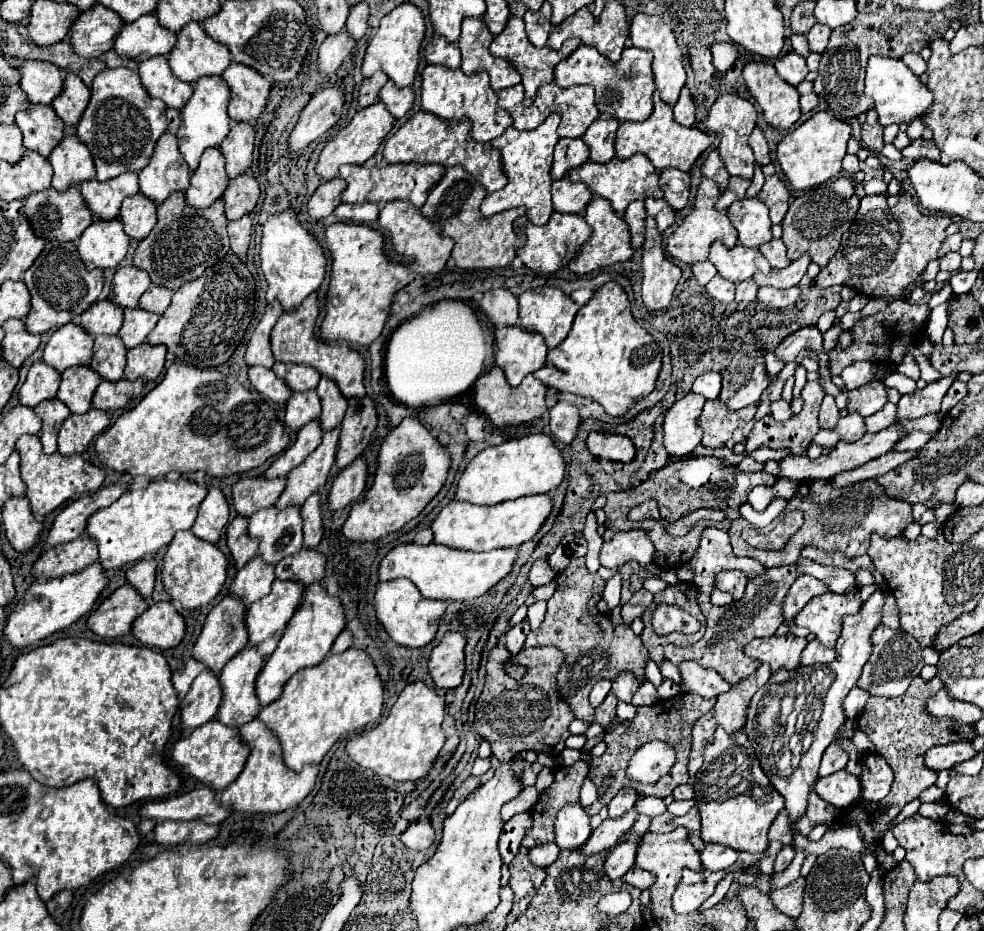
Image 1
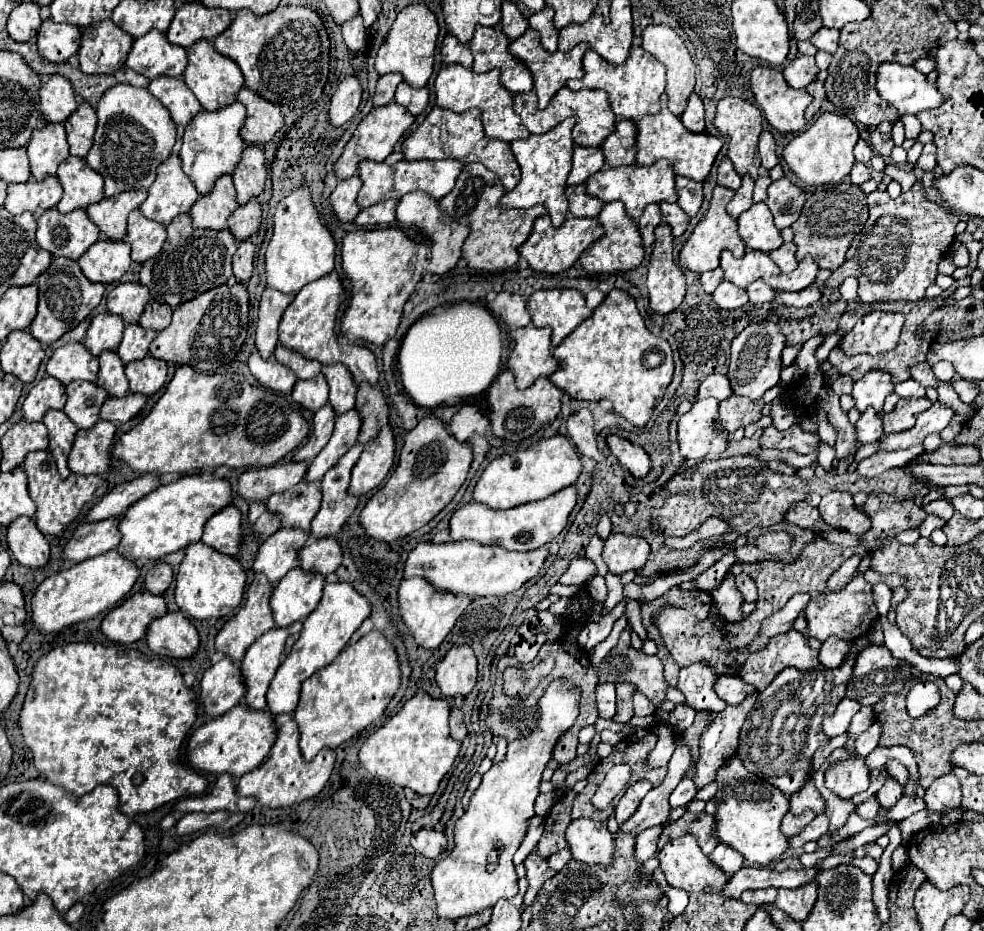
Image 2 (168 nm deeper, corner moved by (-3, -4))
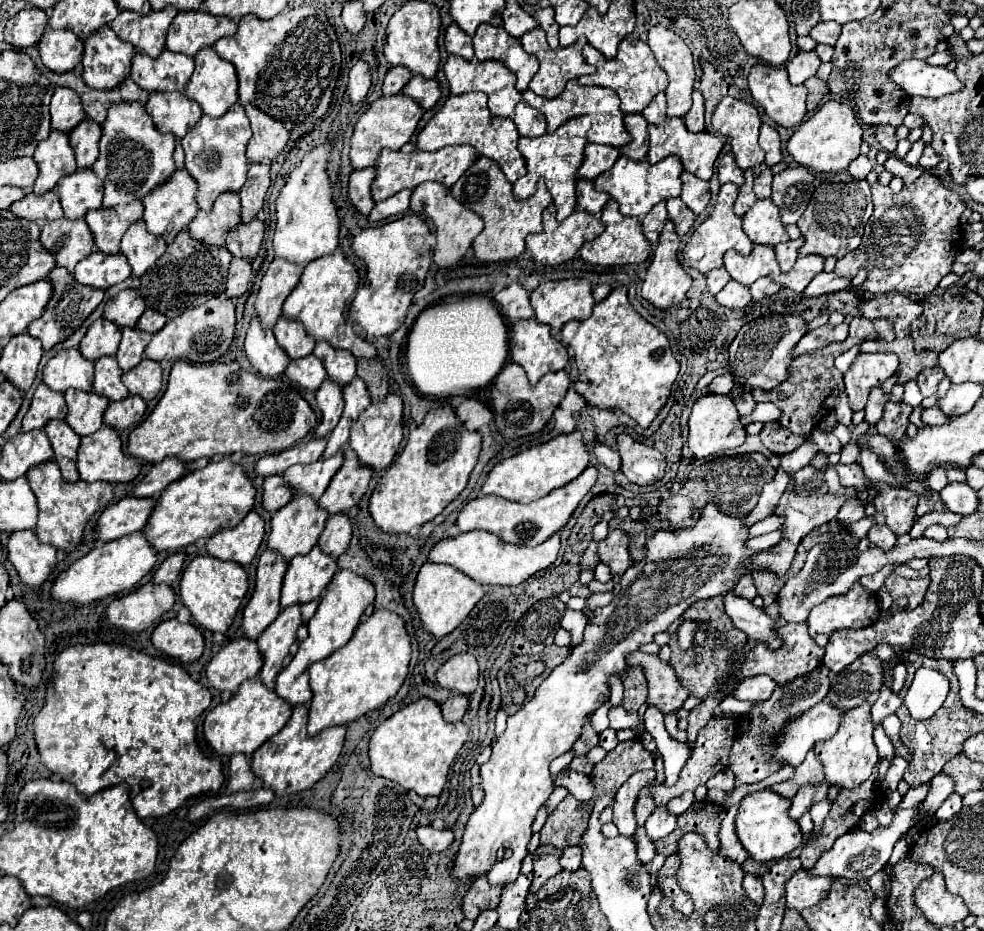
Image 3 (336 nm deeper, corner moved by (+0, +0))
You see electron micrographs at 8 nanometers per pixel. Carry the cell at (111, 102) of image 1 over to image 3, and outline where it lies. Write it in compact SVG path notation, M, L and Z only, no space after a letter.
M137 101L113 103L103 123L99 157L91 167L93 173L97 173L97 177L105 185L103 207L141 199L155 185L161 185L163 181L167 181L167 177L171 177L171 173L175 171L173 149L175 149L175 135L161 133L141 103Z

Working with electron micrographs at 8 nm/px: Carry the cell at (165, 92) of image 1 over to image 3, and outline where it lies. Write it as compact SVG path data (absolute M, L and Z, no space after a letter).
M155 91L149 95L145 109L161 131L171 131L175 137L183 137L203 115L201 107L181 91Z

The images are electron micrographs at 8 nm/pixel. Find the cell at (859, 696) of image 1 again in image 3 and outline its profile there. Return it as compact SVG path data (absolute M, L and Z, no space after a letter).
M821 701L801 717L797 717L787 729L783 729L779 737L779 745L773 751L773 757L787 761L789 765L803 763L803 757L817 741L827 741L833 733L837 733L843 721L845 709L833 705L829 701Z

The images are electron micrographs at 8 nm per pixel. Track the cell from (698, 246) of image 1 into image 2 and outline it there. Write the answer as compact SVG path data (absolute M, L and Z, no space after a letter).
M714 187L714 195L710 201L710 209L706 213L706 217L696 225L694 233L690 235L690 239L684 243L682 251L680 251L680 265L684 269L690 269L694 273L704 273L704 271L712 271L720 265L720 255L722 251L732 251L734 257L742 257L746 253L746 243L742 241L742 237L738 235L738 223L726 213L726 205L728 201L734 197L734 191L728 187Z

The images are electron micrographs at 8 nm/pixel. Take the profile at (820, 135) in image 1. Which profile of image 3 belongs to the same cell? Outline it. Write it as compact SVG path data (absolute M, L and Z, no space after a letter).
M827 101L813 117L797 127L793 137L787 141L787 151L801 167L809 171L839 173L845 171L855 157L859 157L861 135L863 131L855 119L853 109L847 103Z

